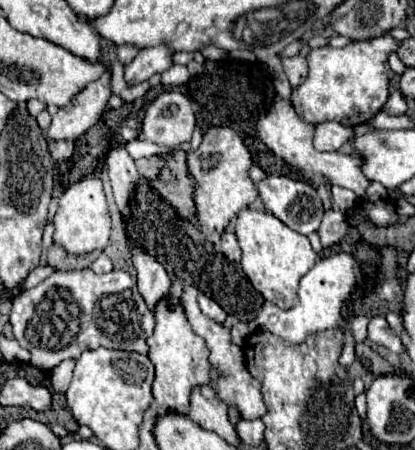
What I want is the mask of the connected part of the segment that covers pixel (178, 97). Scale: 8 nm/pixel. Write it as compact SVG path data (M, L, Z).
M177 91L161 93L145 111L143 135L163 147L175 147L191 141L195 117L189 97Z

